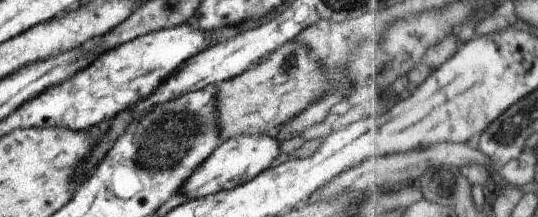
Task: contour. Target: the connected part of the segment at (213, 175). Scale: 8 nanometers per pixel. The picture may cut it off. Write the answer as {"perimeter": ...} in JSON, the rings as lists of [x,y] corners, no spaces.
{"perimeter":[[[274,134],[268,135],[241,135],[224,140],[204,160],[201,161],[190,177],[182,184],[180,193],[185,201],[211,196],[226,191],[254,179],[265,169],[272,167],[274,159],[280,155],[280,141]]]}

